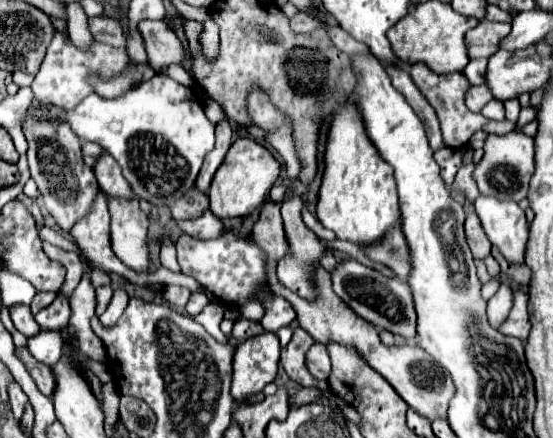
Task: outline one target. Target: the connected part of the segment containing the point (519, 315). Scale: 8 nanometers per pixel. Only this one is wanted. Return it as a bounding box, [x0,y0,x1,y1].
[498,289,530,341]

